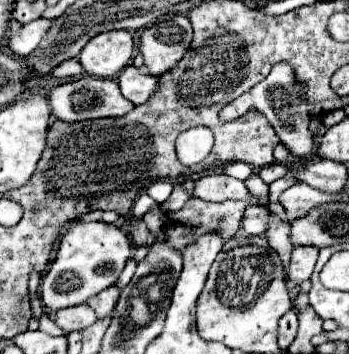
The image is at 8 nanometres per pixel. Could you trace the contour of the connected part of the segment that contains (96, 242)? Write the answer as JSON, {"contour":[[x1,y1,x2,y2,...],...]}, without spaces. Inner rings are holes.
{"contour":[[80,221,64,233,56,259,52,261,52,267,42,281,40,297,44,303,54,303,54,311,72,305,82,305,90,297,98,295,100,291,116,283,130,255,132,255,132,239,120,227,114,227,104,221,96,223]]}

